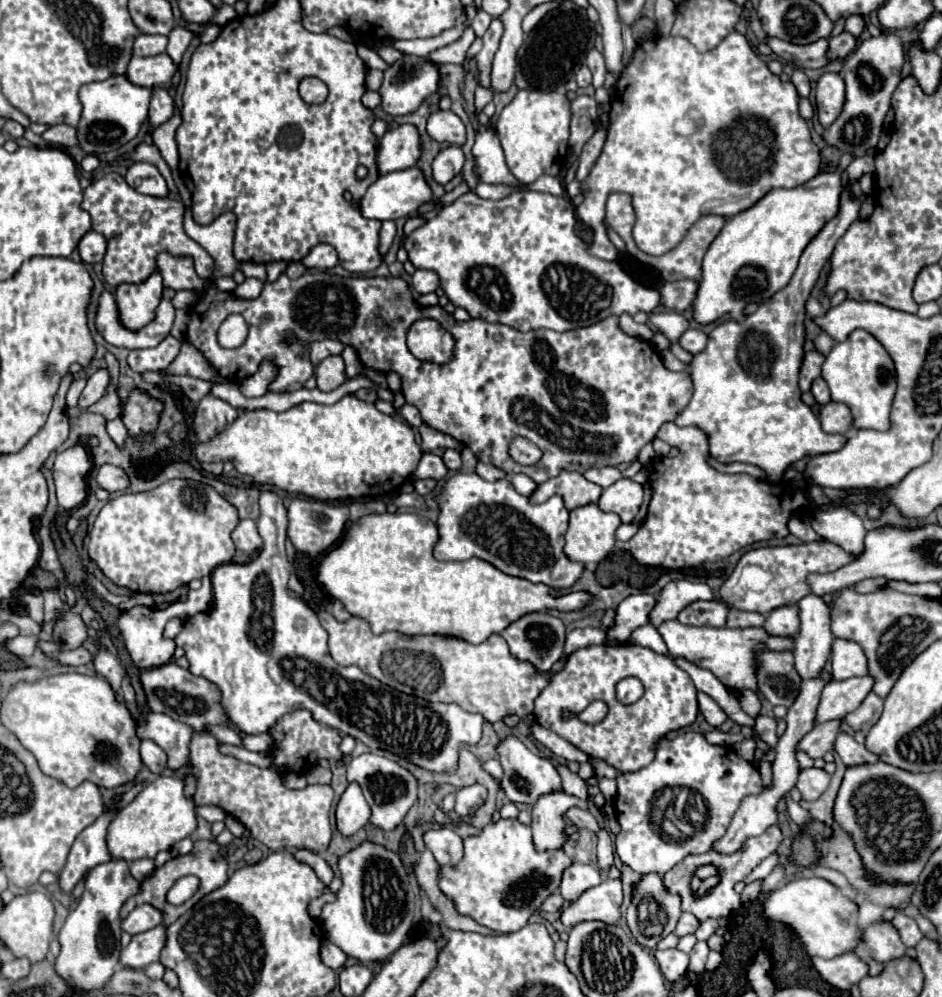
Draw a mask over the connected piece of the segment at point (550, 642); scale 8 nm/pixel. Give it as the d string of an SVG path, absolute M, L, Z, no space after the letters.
M546 611L522 615L502 631L502 637L508 641L510 653L514 657L520 657L522 661L532 661L536 669L552 669L552 665L564 655L564 637L566 637L564 623Z

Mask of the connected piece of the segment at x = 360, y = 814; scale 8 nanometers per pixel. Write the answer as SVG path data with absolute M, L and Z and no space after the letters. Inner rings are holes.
M350 783L344 795L340 797L340 803L336 807L336 823L338 831L342 835L352 835L360 827L364 827L370 819L370 805L366 803L362 789L358 783Z

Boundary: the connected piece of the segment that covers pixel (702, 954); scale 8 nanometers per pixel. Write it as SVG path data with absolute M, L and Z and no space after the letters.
M698 941L696 945L694 945L694 949L690 951L690 967L688 969L692 969L696 975L702 975L704 973L704 965L706 965L706 957L708 957L708 945L706 945L706 941Z

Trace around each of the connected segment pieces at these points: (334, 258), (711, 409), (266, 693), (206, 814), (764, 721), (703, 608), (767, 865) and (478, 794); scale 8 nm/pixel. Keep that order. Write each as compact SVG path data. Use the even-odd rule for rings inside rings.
M320 243L310 249L310 253L302 259L302 263L306 265L306 269L330 269L338 265L338 253L336 249L332 249L332 245Z
M856 157L846 171L848 185L840 195L838 213L806 245L790 283L770 301L758 305L746 321L718 325L708 335L706 349L694 355L690 363L694 395L674 421L680 427L700 427L710 437L710 455L716 461L756 465L766 471L770 483L782 481L784 471L794 461L838 451L848 441L846 435L828 435L822 431L818 417L802 403L798 389L798 371L804 357L804 305L834 245L858 217L860 201L852 197L852 183L866 173L874 173L874 157Z
M262 491L258 531L264 537L264 547L260 555L246 565L220 565L212 573L214 607L190 617L184 623L180 635L174 639L176 645L186 651L190 673L216 683L222 695L220 705L224 707L224 713L228 715L230 723L234 723L246 735L266 733L272 723L276 723L284 713L292 713L292 709L308 709L316 721L352 735L370 749L390 751L430 773L456 773L460 749L464 745L476 745L482 737L482 717L464 711L456 703L430 703L416 695L400 693L388 685L384 697L384 683L366 675L354 665L342 667L332 661L326 643L328 633L320 625L316 613L304 601L288 595L290 561L284 551L286 525L288 519L282 499L272 491Z
M196 805L196 816L206 819L210 823L224 821L227 813L218 806L198 806Z
M764 715L756 717L756 723L754 723L754 735L756 735L760 741L764 741L764 743L768 745L768 753L765 758L768 759L770 763L775 759L775 747L779 739L776 729L776 719L772 719L772 717L764 717Z
M694 601L680 611L678 621L684 625L710 625L724 627L728 609L720 601Z
M770 855L770 857L766 857L766 859L764 859L764 861L749 874L745 879L745 883L749 884L753 881L758 881L758 879L768 877L770 871L776 867L776 863L778 863L778 855Z
M474 783L470 787L462 787L456 793L456 813L460 817L466 817L468 809L476 811L484 803L484 797L486 797L486 787L482 787L478 783Z

